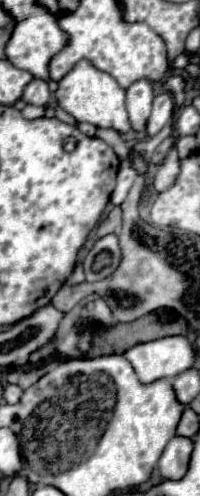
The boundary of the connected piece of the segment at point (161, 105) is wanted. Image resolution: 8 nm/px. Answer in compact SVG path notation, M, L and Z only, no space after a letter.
M161 93L155 97L153 101L153 111L151 111L151 117L147 121L147 127L145 127L145 133L147 137L155 137L171 119L171 113L173 113L173 99L169 93Z

